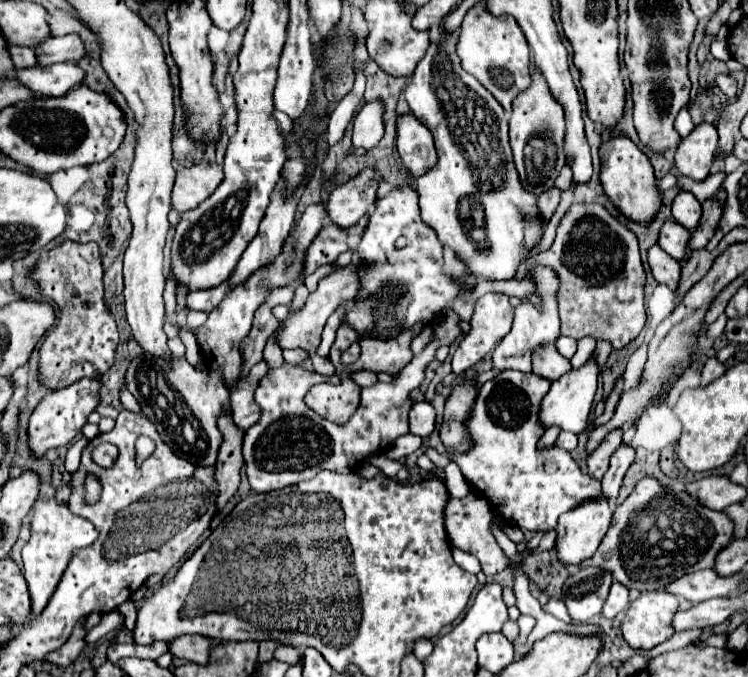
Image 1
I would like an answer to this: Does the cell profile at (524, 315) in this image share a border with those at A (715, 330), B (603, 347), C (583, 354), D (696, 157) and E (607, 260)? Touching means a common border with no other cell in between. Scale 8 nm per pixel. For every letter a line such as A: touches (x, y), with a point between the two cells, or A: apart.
A: apart
B: apart
C: apart
D: apart
E: touches (541, 294)

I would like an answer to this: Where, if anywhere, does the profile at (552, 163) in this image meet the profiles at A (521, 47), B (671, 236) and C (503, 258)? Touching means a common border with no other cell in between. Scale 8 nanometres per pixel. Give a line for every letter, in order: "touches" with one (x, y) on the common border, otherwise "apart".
A: touches (522, 90)
B: apart
C: touches (514, 161)

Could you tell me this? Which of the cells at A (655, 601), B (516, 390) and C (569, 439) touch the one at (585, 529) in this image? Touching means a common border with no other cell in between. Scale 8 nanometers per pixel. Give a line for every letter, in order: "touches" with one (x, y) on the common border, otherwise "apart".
A: apart
B: touches (575, 508)
C: apart

